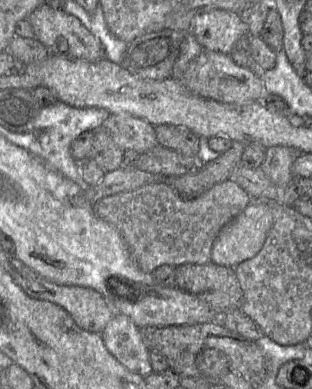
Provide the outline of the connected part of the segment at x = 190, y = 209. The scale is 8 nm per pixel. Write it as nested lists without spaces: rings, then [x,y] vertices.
[[[230,179],[193,199],[184,199],[170,185],[157,182],[102,198],[93,205],[93,210],[119,230],[136,265],[152,273],[162,265],[211,262],[212,246],[220,230],[250,203],[248,193]]]

